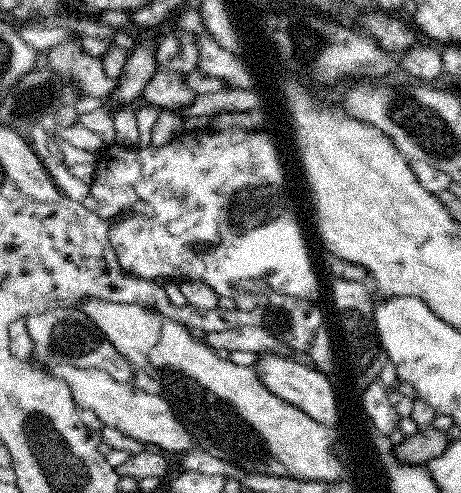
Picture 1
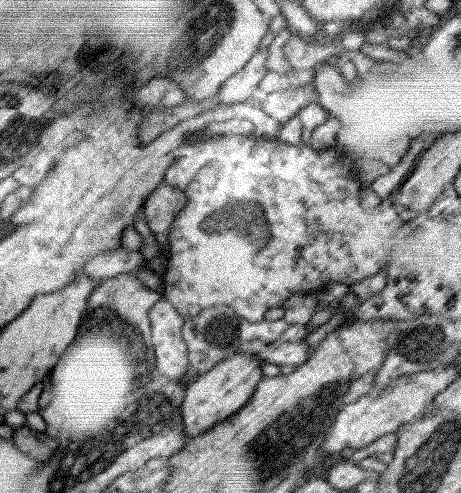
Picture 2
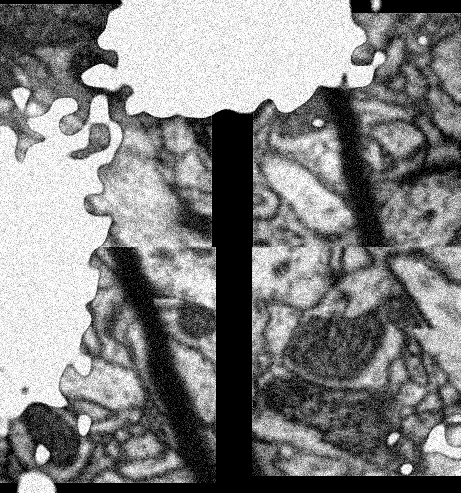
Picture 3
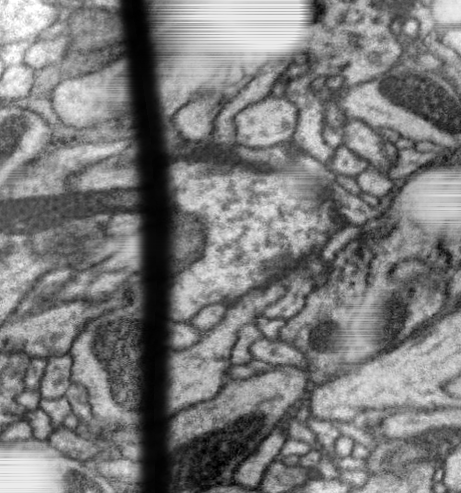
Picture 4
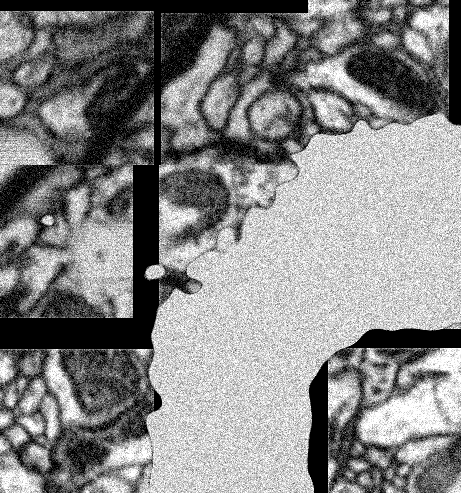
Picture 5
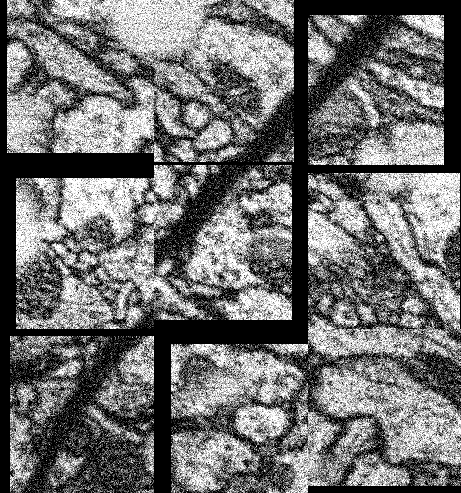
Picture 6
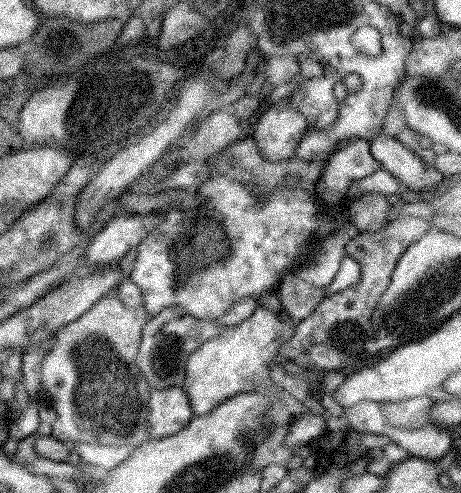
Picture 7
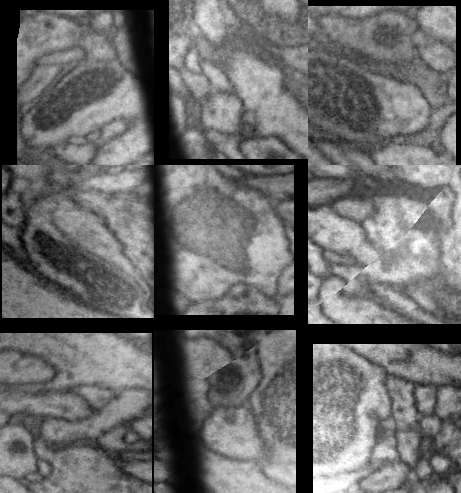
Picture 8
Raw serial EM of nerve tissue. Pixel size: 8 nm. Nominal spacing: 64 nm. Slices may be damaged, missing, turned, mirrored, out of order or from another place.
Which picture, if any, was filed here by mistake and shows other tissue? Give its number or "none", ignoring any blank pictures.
6

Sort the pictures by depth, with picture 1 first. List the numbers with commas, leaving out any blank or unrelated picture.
1, 2, 3, 5, 4, 8, 7

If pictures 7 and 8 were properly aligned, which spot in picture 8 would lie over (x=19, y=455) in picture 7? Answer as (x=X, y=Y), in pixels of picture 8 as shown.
(x=418, y=484)

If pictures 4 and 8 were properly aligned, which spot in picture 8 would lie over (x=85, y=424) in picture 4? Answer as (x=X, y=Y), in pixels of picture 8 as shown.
(x=380, y=457)

